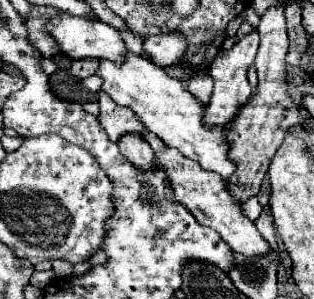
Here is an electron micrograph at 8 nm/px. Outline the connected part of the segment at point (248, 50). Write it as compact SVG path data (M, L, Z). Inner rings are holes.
M252 29L252 33L248 33L246 37L238 39L236 45L230 51L220 51L216 55L216 59L212 61L208 71L210 71L212 79L214 79L214 93L212 93L212 99L208 103L208 111L204 115L204 119L208 119L208 123L228 123L236 115L236 109L250 99L252 87L248 83L246 71L254 63L254 57L256 57L256 51L258 51L258 43L260 43L258 31Z

